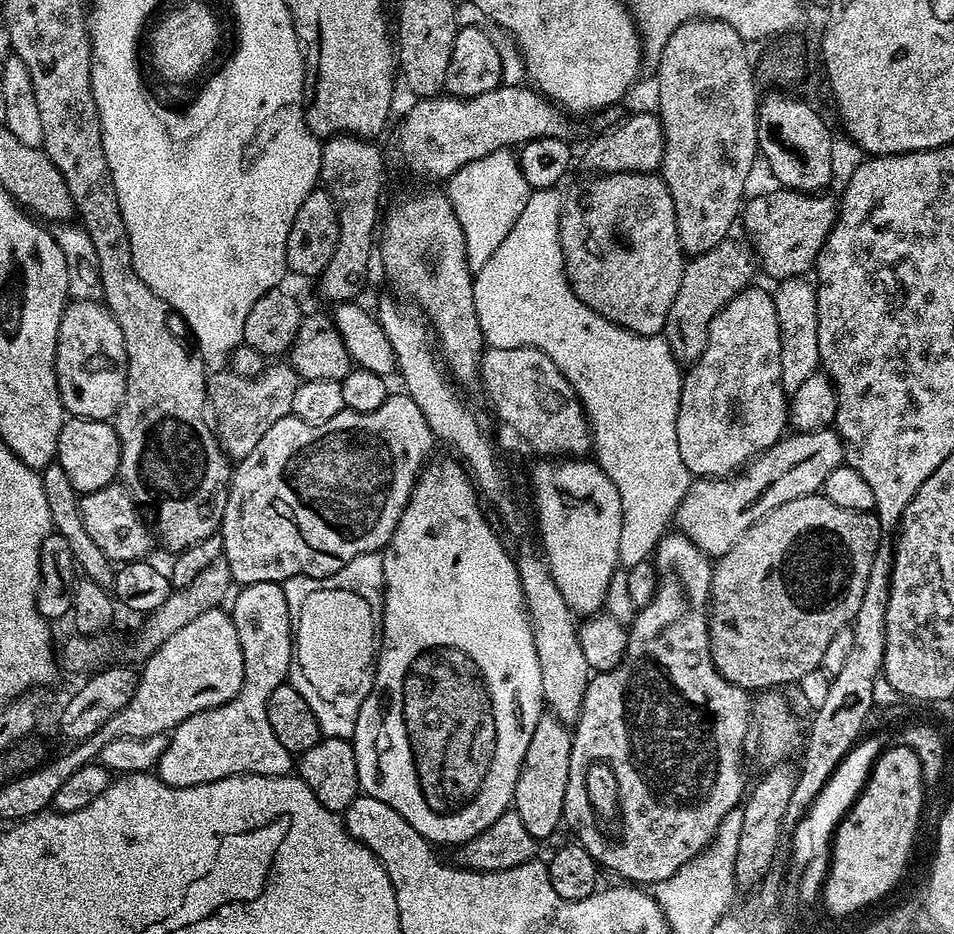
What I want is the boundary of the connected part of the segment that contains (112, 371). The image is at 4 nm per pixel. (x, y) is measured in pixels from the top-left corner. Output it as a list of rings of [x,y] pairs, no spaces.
[[[72,300],[62,314],[56,343],[56,381],[60,401],[69,417],[107,420],[115,417],[124,403],[128,359],[118,322],[95,300]]]

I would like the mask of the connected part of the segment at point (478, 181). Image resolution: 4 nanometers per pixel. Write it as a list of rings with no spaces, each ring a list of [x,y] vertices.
[[[512,150],[486,154],[486,158],[478,158],[448,177],[446,195],[462,226],[462,234],[466,238],[466,258],[473,270],[486,266],[490,254],[494,254],[494,250],[498,250],[500,243],[506,239],[506,234],[510,234],[514,222],[518,222],[518,214],[522,214],[526,206],[529,191],[517,153]]]

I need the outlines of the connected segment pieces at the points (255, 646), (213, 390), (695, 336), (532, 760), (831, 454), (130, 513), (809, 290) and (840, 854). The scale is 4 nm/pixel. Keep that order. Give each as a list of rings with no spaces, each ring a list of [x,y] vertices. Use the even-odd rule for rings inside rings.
[[[276,582],[267,586],[247,585],[240,593],[239,603],[248,604],[248,612],[231,613],[234,626],[238,630],[238,642],[242,642],[244,685],[237,696],[230,698],[230,702],[205,712],[190,714],[186,722],[172,729],[168,746],[158,765],[158,775],[162,782],[175,788],[201,787],[206,782],[218,782],[222,778],[242,774],[275,776],[278,770],[287,769],[284,767],[290,760],[290,753],[286,750],[286,746],[282,746],[282,742],[278,742],[274,730],[270,730],[270,722],[266,718],[266,702],[270,694],[289,679],[291,662],[294,659],[294,621],[284,597],[283,587]]]
[[[288,362],[269,363],[263,374],[254,380],[242,378],[231,370],[216,370],[208,376],[208,407],[216,438],[233,461],[246,458],[246,454],[262,442],[262,434],[266,434],[278,418],[291,413],[294,390],[298,390],[300,382],[300,376]]]
[[[729,238],[714,246],[714,250],[706,250],[685,263],[682,286],[678,286],[678,294],[674,294],[674,303],[670,305],[670,314],[666,314],[662,333],[681,365],[691,366],[700,359],[706,350],[712,319],[723,310],[726,302],[730,302],[730,298],[753,283],[752,275],[758,272],[758,264],[753,249],[744,244]]]
[[[545,714],[538,718],[538,726],[534,726],[534,738],[530,738],[530,746],[526,746],[526,758],[522,762],[522,770],[518,774],[518,782],[514,786],[512,799],[518,818],[522,818],[526,830],[537,842],[547,841],[561,827],[562,798],[566,798],[566,782],[570,779],[570,754],[572,753],[572,732],[569,725],[562,723],[558,717]]]
[[[831,427],[819,428],[816,432],[793,431],[731,478],[693,479],[676,511],[675,527],[680,527],[677,528],[679,535],[690,538],[709,558],[725,556],[754,522],[770,514],[770,510],[794,502],[794,498],[817,495],[826,477],[843,464],[844,447]]]
[[[113,482],[102,486],[102,490],[83,493],[80,509],[86,534],[90,534],[90,539],[97,544],[98,550],[102,550],[102,554],[106,554],[106,558],[113,562],[127,562],[143,560],[149,555],[147,552],[152,548],[152,540],[154,544],[153,529],[144,525],[141,509],[123,482]]]
[[[807,279],[781,280],[775,285],[774,299],[778,314],[778,330],[782,346],[782,370],[780,385],[791,394],[813,376],[820,368],[818,358],[818,318],[816,317],[816,289]],[[808,283],[808,284],[807,284]]]
[[[885,747],[872,765],[860,796],[836,827],[822,904],[832,904],[836,912],[848,912],[848,908],[858,908],[856,904],[864,904],[872,896],[880,897],[884,888],[896,880],[900,864],[910,864],[912,843],[924,808],[924,791],[918,754],[909,748]]]

